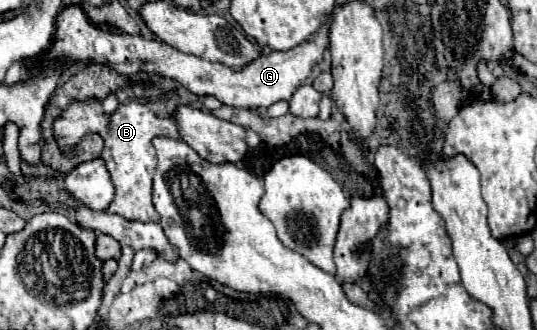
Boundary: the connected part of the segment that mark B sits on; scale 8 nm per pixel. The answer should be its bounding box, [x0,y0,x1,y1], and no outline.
[53,99,181,223]

